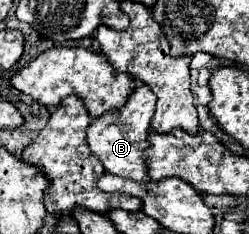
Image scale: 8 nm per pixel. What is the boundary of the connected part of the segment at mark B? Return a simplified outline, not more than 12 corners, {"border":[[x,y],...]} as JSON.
{"border":[[140,86],[88,126],[106,172],[148,178],[154,92]]}

